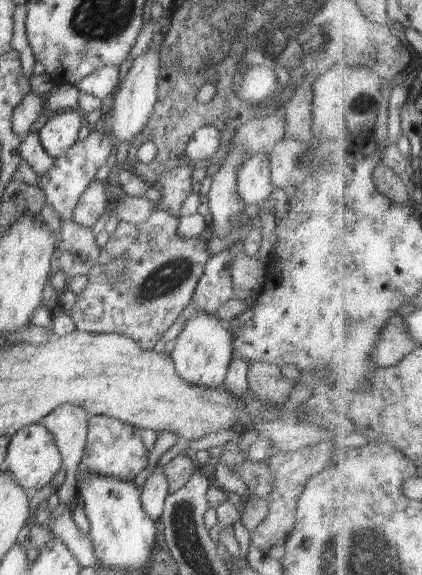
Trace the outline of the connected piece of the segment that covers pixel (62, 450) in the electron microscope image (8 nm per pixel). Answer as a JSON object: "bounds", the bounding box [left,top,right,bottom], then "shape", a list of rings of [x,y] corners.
{"bounds":[40,404,89,507],"shape":[[[65,404],[55,408],[40,420],[40,423],[55,438],[62,465],[66,468],[64,482],[57,491],[57,498],[59,502],[69,507],[74,500],[73,496],[77,494],[78,465],[87,450],[88,417],[89,415],[81,406]]]}

